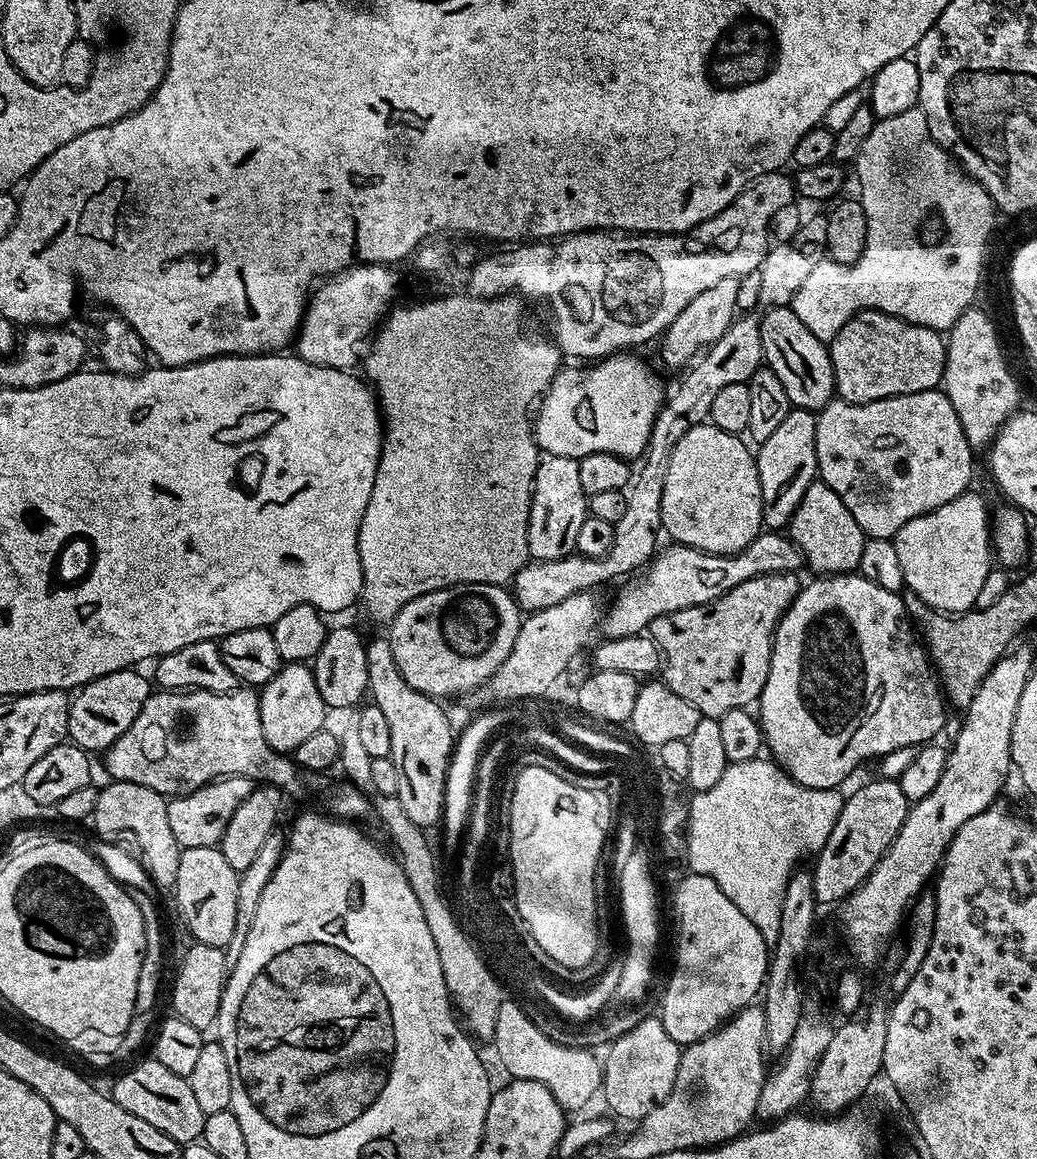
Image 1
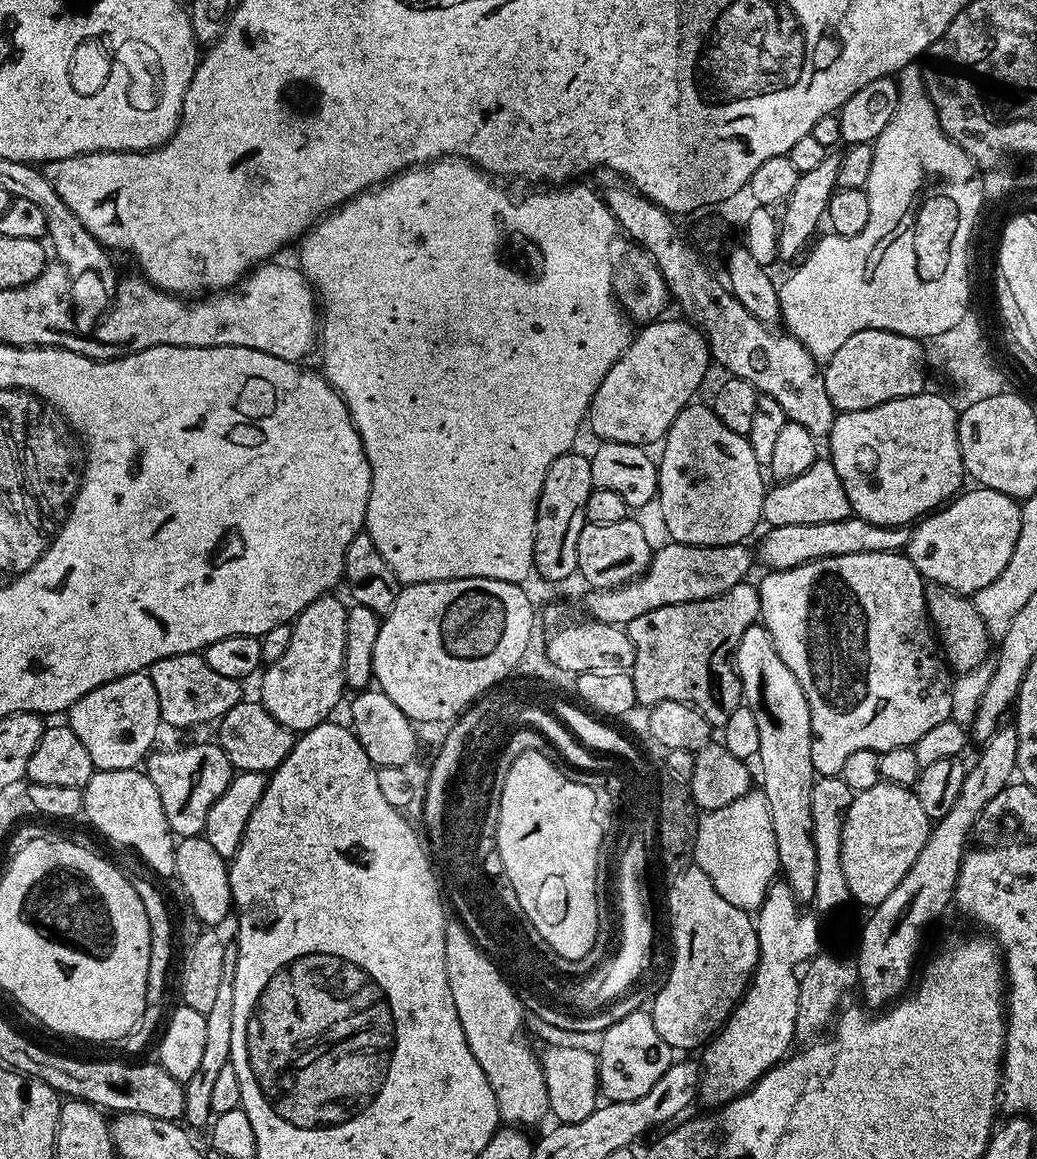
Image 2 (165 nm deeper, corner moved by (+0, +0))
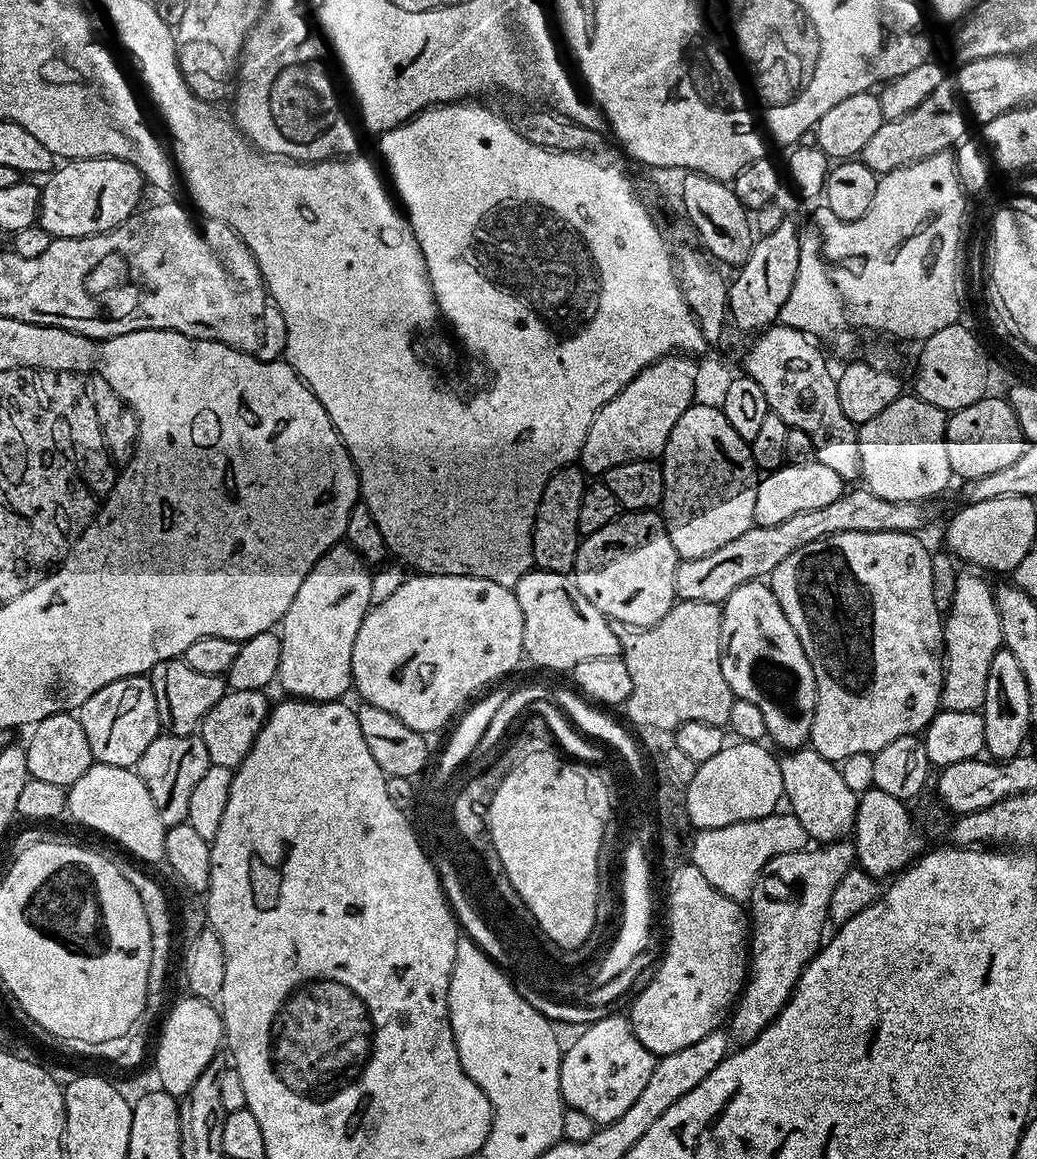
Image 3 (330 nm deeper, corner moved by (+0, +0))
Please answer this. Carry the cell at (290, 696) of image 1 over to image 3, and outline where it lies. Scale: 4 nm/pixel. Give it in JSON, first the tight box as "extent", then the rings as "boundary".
{"extent":[278,542,372,702],"boundary":[[[341,542],[306,574],[290,610],[278,625],[282,662],[278,662],[278,688],[289,697],[309,702],[336,702],[347,694],[352,682],[352,651],[358,626],[362,626],[372,599],[372,572],[347,543]]]}

